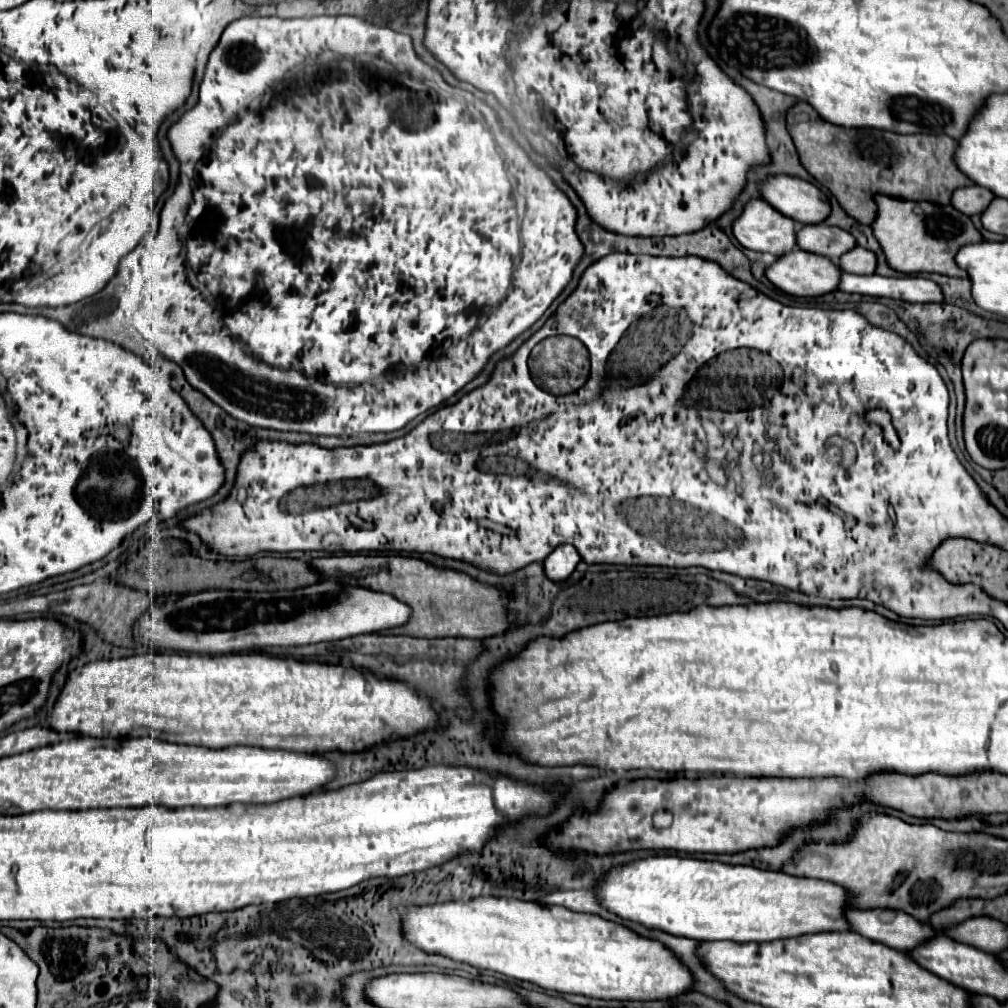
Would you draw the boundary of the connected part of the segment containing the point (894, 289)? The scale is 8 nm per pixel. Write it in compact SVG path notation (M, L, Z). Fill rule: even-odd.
M843 273L841 291L859 293L871 297L889 297L907 303L941 303L943 291L941 287L925 277L881 277L873 275L853 275Z

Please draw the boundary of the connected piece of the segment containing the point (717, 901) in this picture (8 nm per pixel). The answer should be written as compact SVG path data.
M675 855L647 857L613 869L609 875L605 875L595 891L601 903L623 919L699 941L775 941L827 931L849 931L851 927L845 921L845 911L849 909L847 889L829 881L791 877L783 871L763 871L751 865L725 865L719 861L701 861L693 857L683 859Z

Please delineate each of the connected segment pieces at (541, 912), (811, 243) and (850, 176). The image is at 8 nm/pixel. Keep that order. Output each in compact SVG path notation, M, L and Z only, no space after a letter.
M477 897L471 901L449 901L449 903L439 903L439 905L427 905L427 907L407 907L401 909L401 923L403 923L403 933L405 939L409 939L413 945L421 947L427 953L439 953L439 955L447 955L455 961L463 961L469 963L477 969L491 969L497 973L503 973L511 979L523 979L523 981L531 981L543 989L549 991L559 991L559 993L577 993L577 995L585 995L585 997L595 997L595 999L619 999L619 1001L663 1001L663 999L673 999L679 997L683 993L687 993L695 979L689 971L687 965L683 965L677 955L665 947L661 941L655 939L647 939L637 935L635 931L631 931L629 927L623 927L619 923L607 921L599 915L593 913L575 913L569 911L565 907L557 907L557 905L547 905L543 907L541 903L533 903L533 901L519 901L519 899L499 899L499 897Z
M821 223L821 225L803 225L797 231L797 245L803 251L817 253L833 261L839 261L839 257L845 251L851 251L857 245L857 241L851 233L839 227L829 227Z
M803 101L789 111L787 127L795 139L803 167L837 197L847 215L865 225L875 221L875 195L949 205L955 189L973 185L955 165L953 155L959 143L945 135L899 135L879 129L845 129L821 119L821 115L815 109L811 111L811 105Z

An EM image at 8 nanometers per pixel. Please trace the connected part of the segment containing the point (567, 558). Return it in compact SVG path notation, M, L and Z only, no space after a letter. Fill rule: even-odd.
M561 545L543 561L545 575L551 581L565 581L575 571L579 561L581 557L573 545Z

